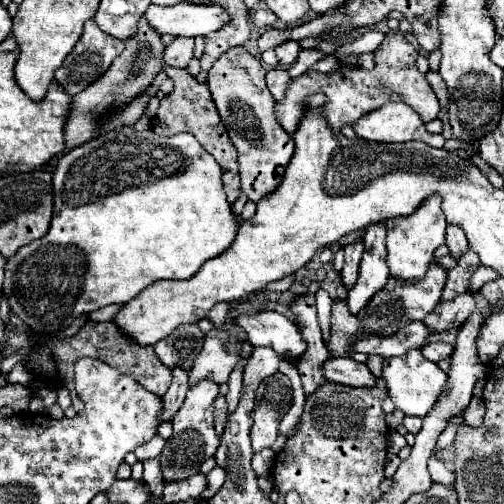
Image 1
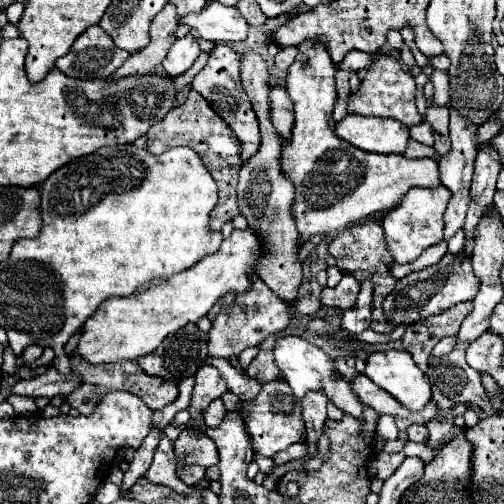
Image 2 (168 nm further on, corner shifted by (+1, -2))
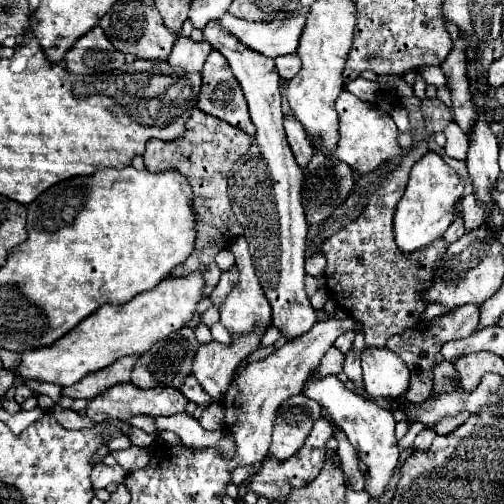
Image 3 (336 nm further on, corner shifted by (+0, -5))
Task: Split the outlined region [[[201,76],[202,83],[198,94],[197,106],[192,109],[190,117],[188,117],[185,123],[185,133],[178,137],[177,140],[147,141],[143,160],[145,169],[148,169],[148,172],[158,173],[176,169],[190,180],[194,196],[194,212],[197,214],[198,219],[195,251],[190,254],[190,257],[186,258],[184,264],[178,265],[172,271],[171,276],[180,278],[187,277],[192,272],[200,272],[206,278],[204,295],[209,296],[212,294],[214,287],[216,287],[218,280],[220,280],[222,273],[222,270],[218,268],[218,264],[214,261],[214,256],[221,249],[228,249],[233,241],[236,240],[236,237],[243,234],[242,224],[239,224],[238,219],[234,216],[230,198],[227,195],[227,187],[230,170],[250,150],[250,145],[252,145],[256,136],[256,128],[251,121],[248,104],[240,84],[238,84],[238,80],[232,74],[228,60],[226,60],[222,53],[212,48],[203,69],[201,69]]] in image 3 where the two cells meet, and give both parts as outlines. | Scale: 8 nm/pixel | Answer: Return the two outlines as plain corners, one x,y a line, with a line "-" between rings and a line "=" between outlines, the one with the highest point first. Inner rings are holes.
212,48
212,51
210,51
208,58
204,63
203,69
201,69
201,76
202,83
197,101
198,109
201,109
203,113
218,117
221,121
229,123
229,125
232,125
244,133
247,133
250,137
255,138
256,128
251,121
246,98
244,97
240,84
238,84
238,80
236,80
236,77
232,74
226,57
=
196,106
185,123
185,133
181,137
170,141
149,140
145,145
143,160
148,172
158,173
176,169
190,180
194,212
198,219
195,251
186,258
184,264
178,265
172,271
171,276
180,278
187,277
192,272
200,272
206,278
205,296
212,294
222,273
214,261
214,256
221,249
228,249
236,237
243,234
242,224
239,224
234,216
227,187
230,170
248,153
253,141
254,138
247,133
221,121
218,117
203,113

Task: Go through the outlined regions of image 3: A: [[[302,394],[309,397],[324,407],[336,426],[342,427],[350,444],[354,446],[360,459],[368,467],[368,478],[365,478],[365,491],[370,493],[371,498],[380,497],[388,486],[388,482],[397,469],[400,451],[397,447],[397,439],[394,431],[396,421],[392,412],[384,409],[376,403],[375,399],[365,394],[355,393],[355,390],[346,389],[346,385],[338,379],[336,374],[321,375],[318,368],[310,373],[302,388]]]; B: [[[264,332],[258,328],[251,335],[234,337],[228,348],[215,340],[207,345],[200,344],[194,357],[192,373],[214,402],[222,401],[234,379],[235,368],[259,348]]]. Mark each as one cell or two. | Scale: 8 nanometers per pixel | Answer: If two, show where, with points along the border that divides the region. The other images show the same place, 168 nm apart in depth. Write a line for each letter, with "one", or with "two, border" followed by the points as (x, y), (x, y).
A: one
B: one

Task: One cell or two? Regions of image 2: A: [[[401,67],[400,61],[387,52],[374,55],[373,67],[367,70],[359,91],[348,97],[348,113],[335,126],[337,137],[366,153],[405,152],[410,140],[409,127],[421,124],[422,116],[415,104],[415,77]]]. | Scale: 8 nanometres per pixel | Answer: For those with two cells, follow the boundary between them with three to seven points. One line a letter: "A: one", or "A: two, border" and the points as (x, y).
A: two, border (348, 113), (391, 117), (408, 127)

